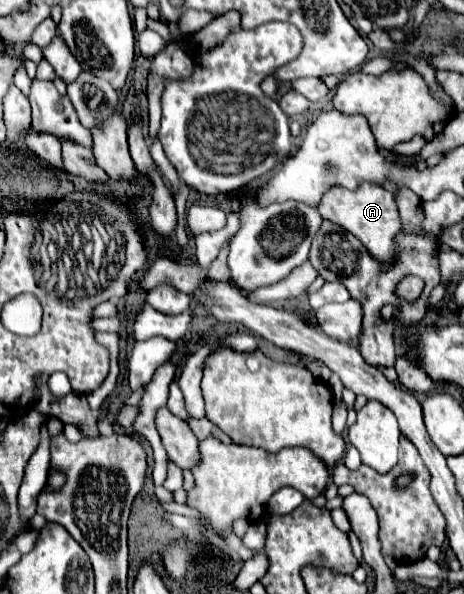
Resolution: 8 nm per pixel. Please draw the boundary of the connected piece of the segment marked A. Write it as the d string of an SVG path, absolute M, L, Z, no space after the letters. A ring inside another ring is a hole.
M362 182L362 186L358 186L358 190L330 186L330 190L322 196L322 202L318 204L318 212L322 214L324 220L338 222L342 228L346 228L350 234L354 234L368 248L368 252L382 264L382 268L388 268L394 262L394 258L396 258L394 236L402 228L394 192L390 192L382 186L370 186L370 182Z

